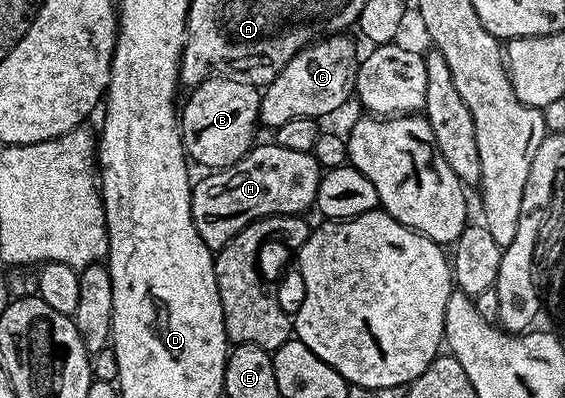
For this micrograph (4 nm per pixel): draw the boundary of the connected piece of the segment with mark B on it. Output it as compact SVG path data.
M209 77L192 90L193 93L179 109L179 124L181 127L181 142L185 148L186 158L190 162L198 161L209 171L226 169L249 154L255 144L257 129L261 120L261 93L258 86L239 83L226 77Z

